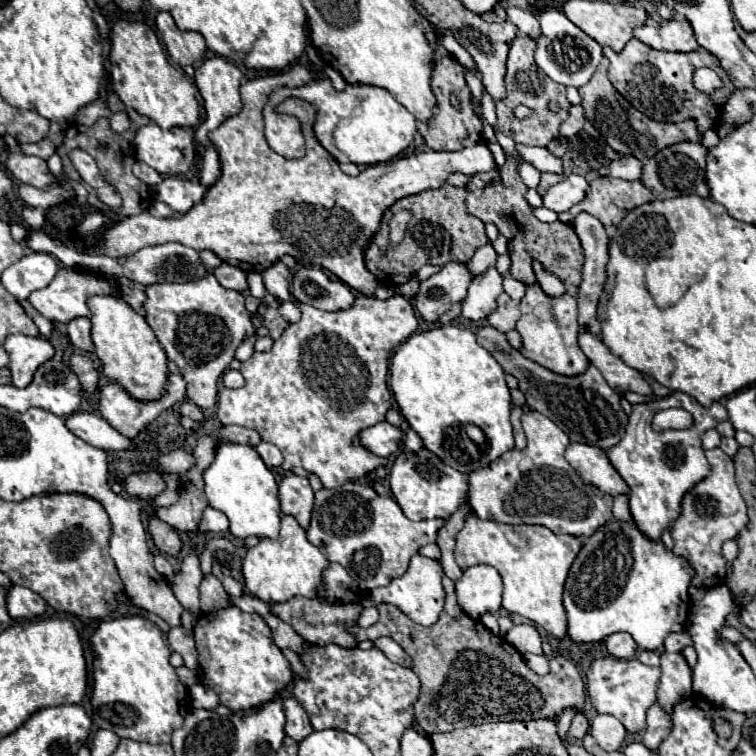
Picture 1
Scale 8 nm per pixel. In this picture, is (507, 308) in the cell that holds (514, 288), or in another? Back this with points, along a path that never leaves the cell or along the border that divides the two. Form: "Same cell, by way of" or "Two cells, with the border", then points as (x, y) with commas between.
Two cells, with the border (504, 293), (508, 294), (508, 296), (510, 296), (510, 298), (512, 298), (514, 302), (519, 303)

